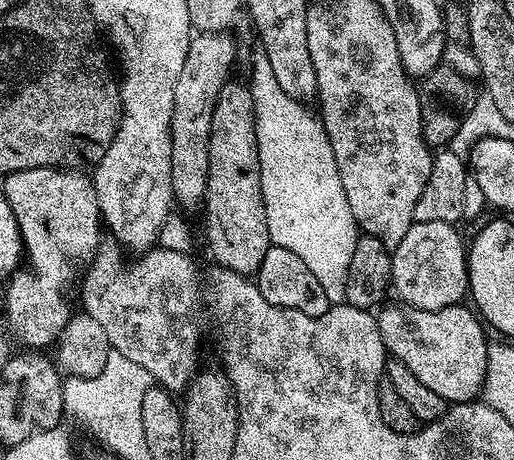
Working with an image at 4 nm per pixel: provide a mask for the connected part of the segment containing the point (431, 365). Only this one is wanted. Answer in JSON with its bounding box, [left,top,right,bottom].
[376,304,490,403]

